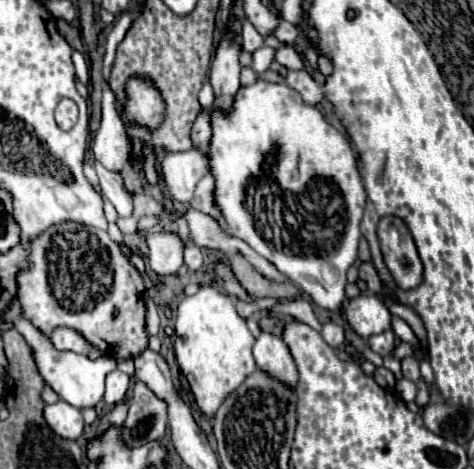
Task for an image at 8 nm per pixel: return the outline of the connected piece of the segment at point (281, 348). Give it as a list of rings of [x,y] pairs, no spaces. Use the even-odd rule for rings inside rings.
[[[262,332],[254,344],[254,360],[260,370],[274,374],[274,378],[278,378],[278,382],[286,382],[286,386],[296,388],[298,372],[294,358],[288,346],[278,336]]]

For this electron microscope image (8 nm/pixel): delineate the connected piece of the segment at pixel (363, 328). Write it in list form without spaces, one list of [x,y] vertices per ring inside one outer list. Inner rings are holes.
[[[360,294],[348,302],[346,316],[350,326],[362,338],[388,330],[392,322],[392,314],[384,306],[384,302],[376,296],[366,296],[366,294]]]

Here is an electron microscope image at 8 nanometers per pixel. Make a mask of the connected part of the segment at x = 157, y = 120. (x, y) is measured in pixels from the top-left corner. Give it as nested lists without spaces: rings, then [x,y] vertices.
[[[130,76],[124,86],[126,102],[118,106],[118,114],[122,122],[156,130],[164,122],[166,104],[160,96],[160,90],[150,82],[150,78]]]

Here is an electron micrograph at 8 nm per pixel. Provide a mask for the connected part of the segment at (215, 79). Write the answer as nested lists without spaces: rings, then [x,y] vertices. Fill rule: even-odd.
[[[226,28],[226,34],[218,44],[210,66],[210,84],[214,86],[216,94],[214,106],[222,108],[224,112],[230,110],[232,98],[240,88],[240,52],[240,44],[236,42],[234,34],[230,34],[230,30]]]

